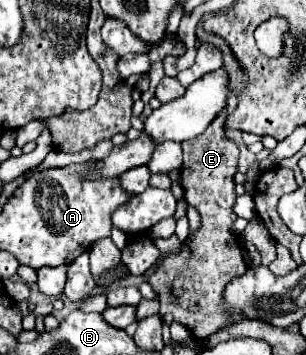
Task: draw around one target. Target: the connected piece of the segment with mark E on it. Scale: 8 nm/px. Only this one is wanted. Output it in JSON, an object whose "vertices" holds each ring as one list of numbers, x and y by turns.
{"vertices":[[226,107,214,117,208,129,182,143,184,165,180,169,180,183,184,189,184,199,190,207,194,207,202,217,202,227,194,233,192,239,184,241,182,251,166,257,162,265,154,271,148,283,156,289,160,297,160,313,172,313,176,321,186,325,196,339,206,339,218,329,228,327,226,319,222,319,222,287,234,275,242,275,248,269,242,249,238,247,238,235,230,233,230,225,236,221,232,205,236,201,232,175,236,173,238,147,226,137,224,121]]}

